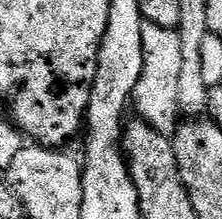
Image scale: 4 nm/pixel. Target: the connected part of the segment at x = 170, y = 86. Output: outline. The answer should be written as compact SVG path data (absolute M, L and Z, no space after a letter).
M144 21L141 28L141 44L143 45L143 71L141 72L141 80L135 89L134 109L139 109L138 117L157 132L168 136L174 135L181 121L181 111L179 108L179 93L181 92L181 40L175 30Z

